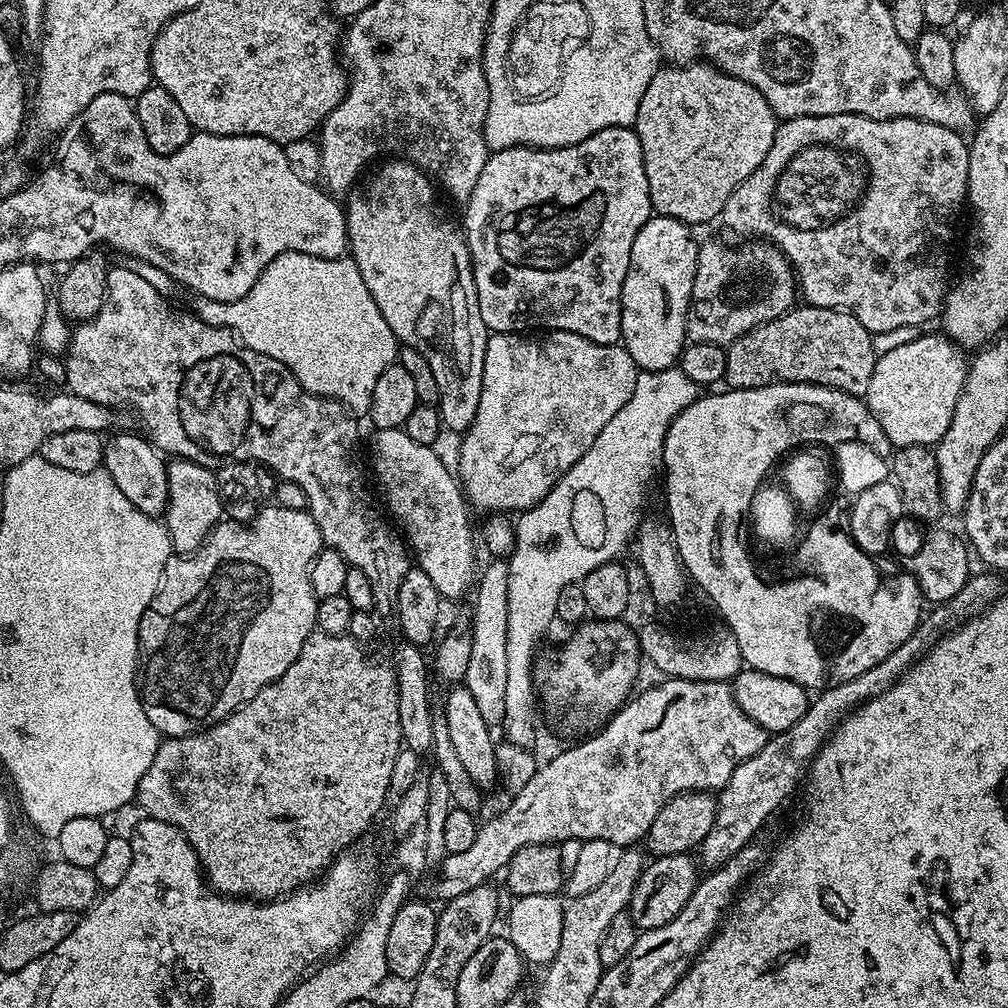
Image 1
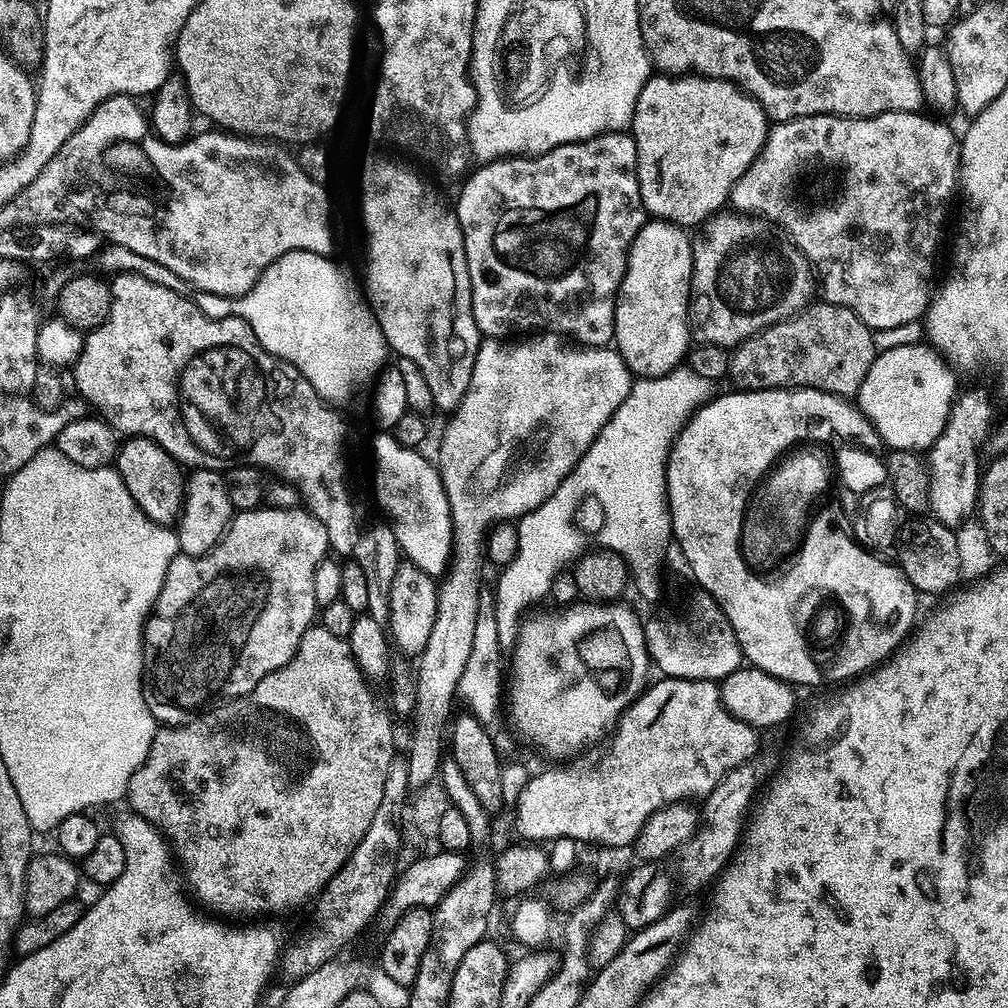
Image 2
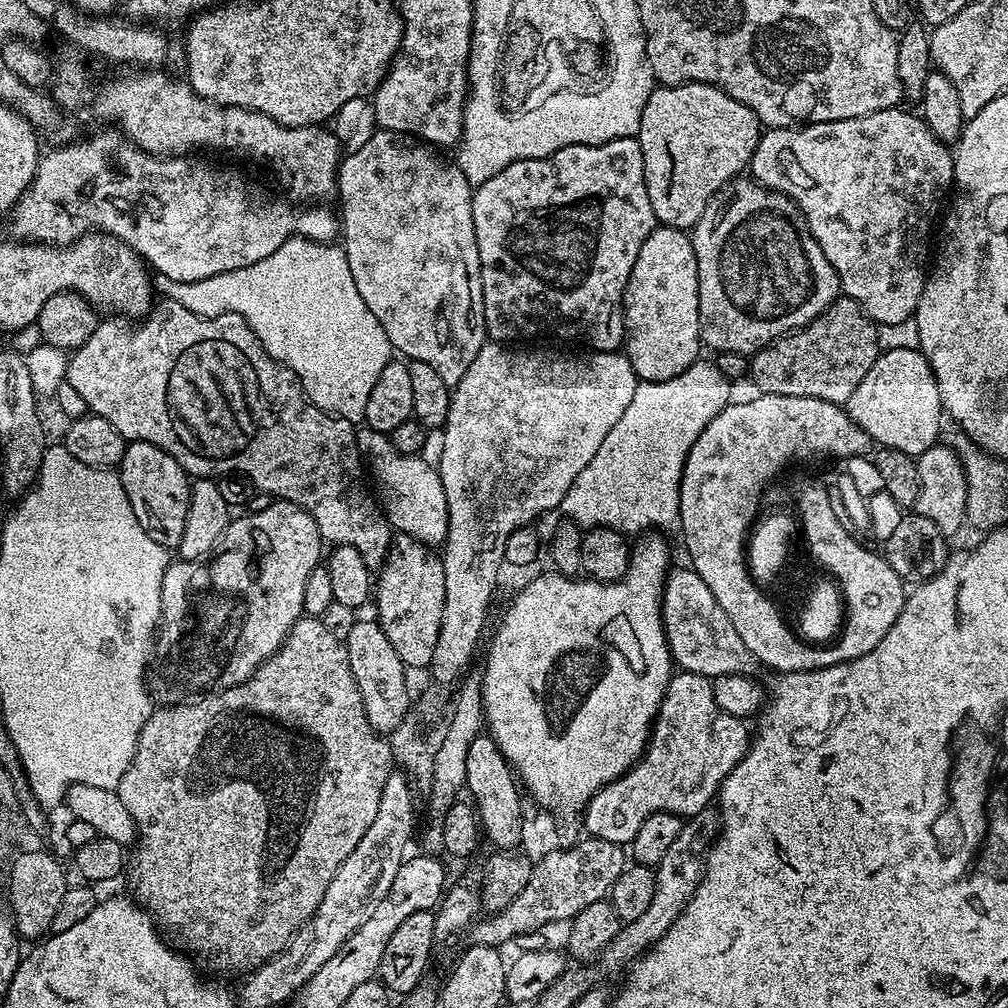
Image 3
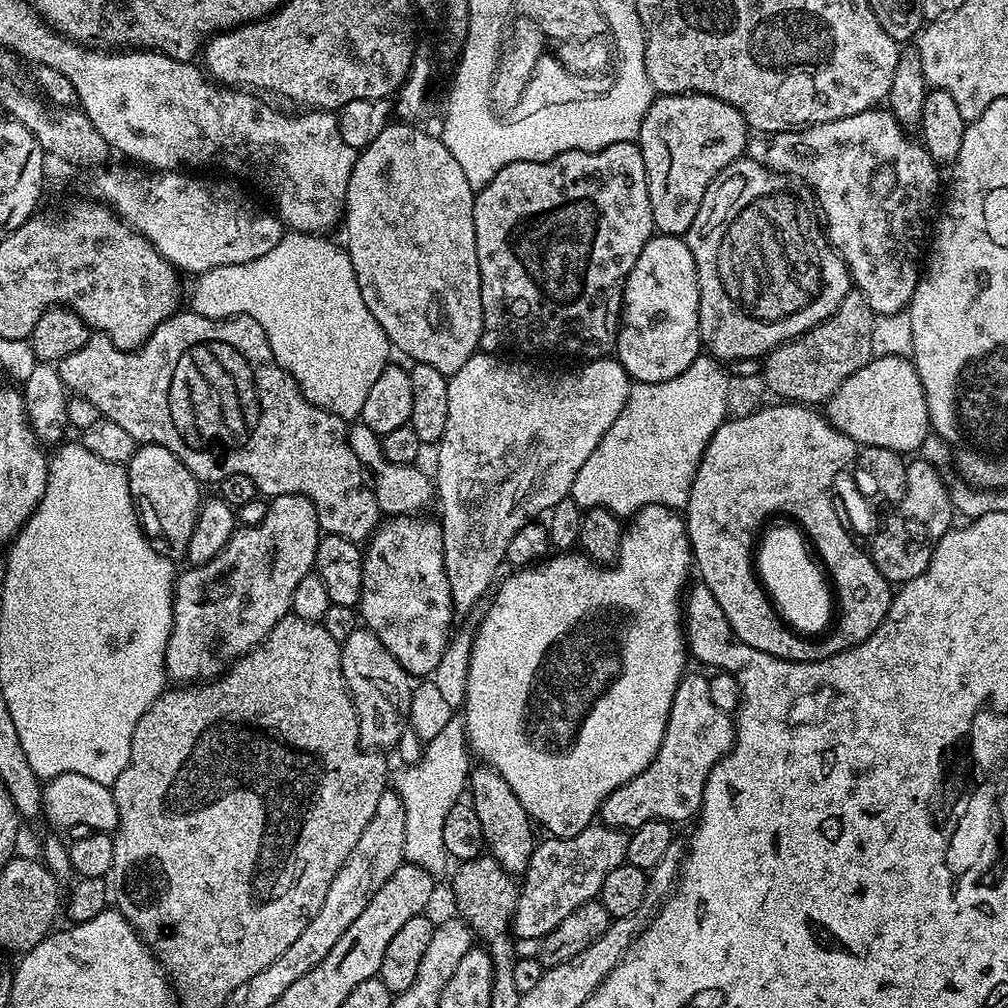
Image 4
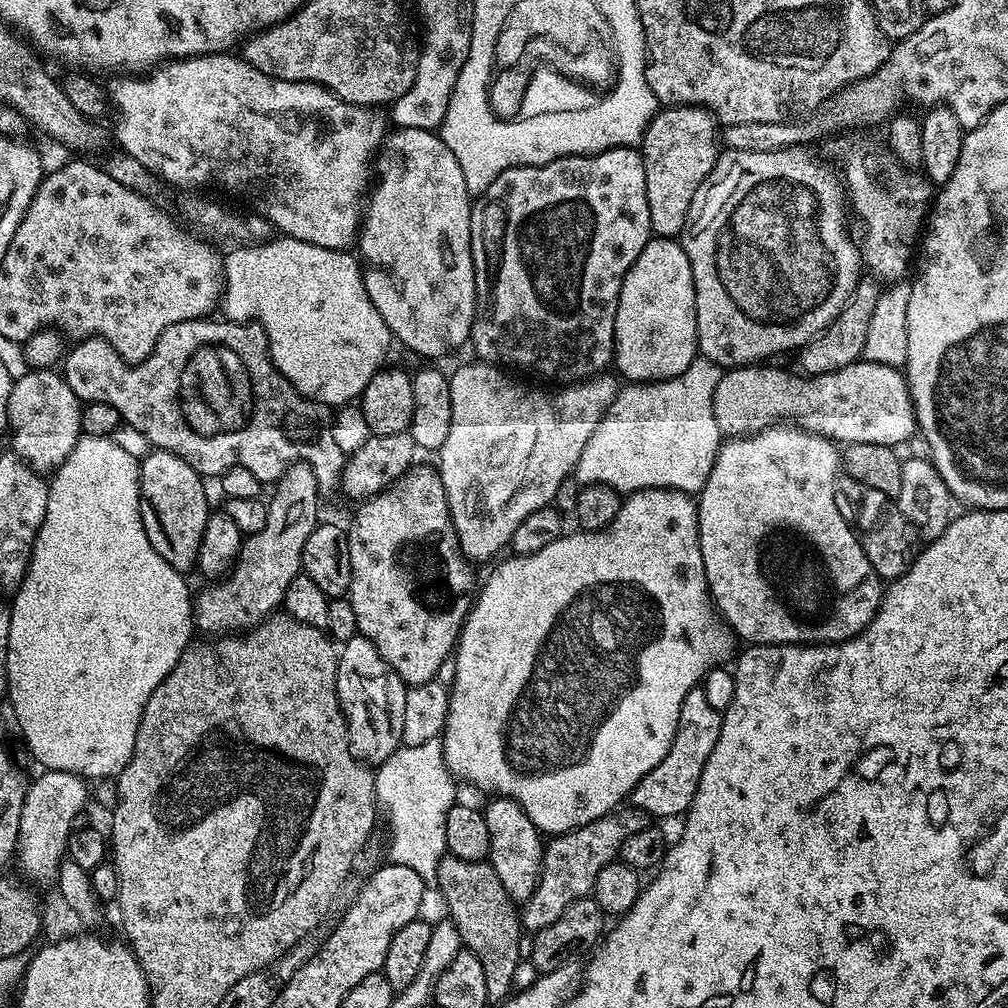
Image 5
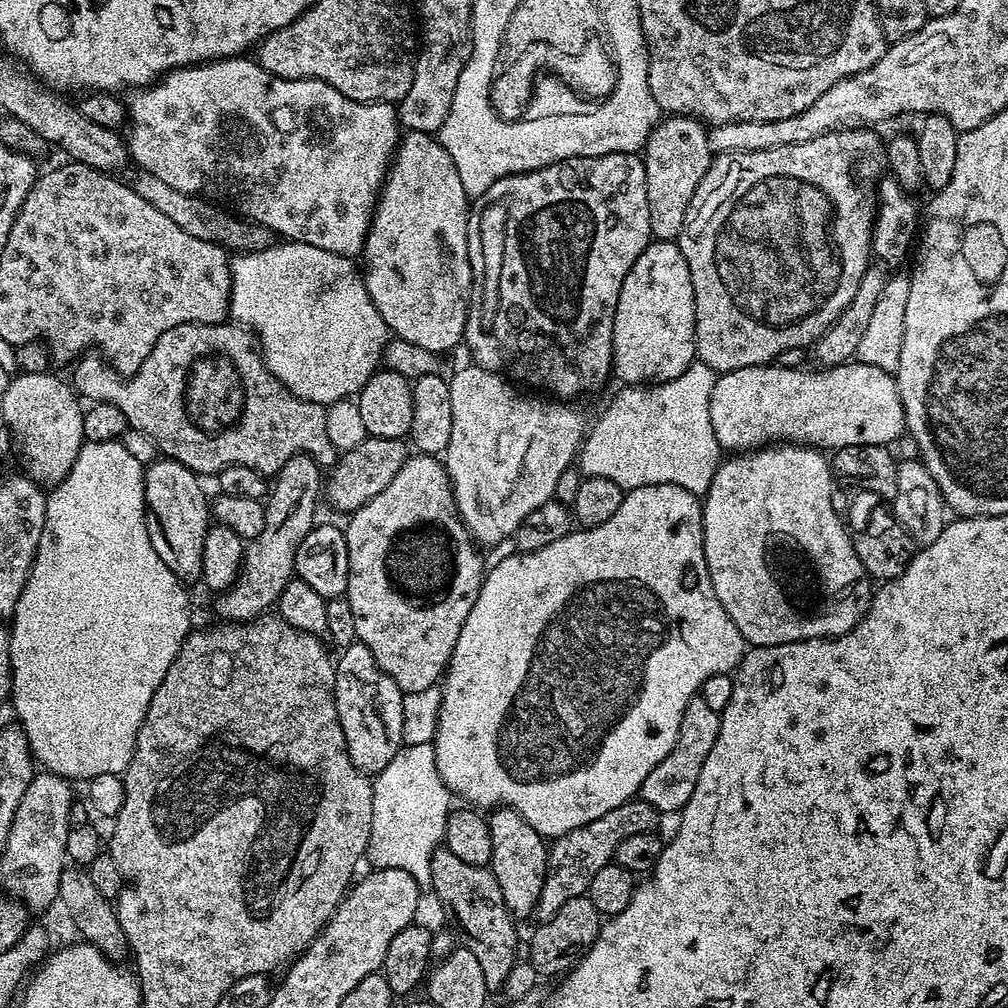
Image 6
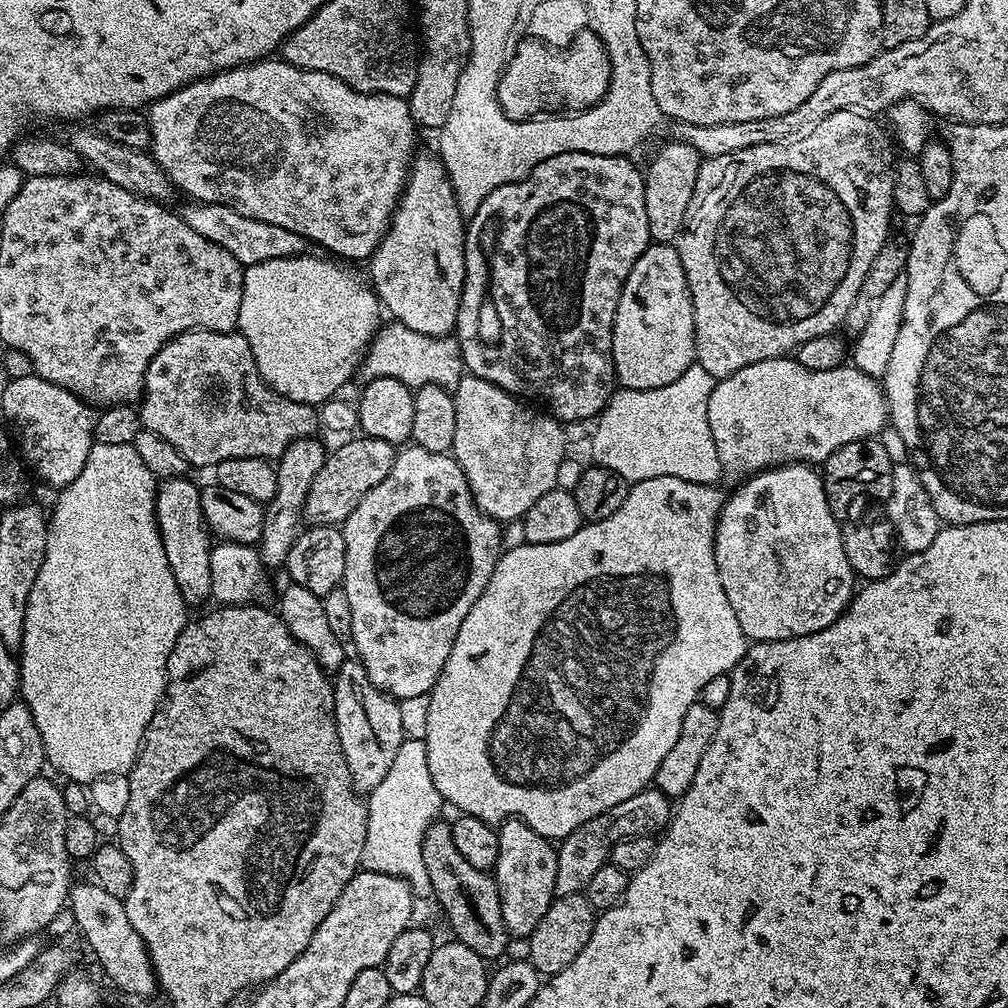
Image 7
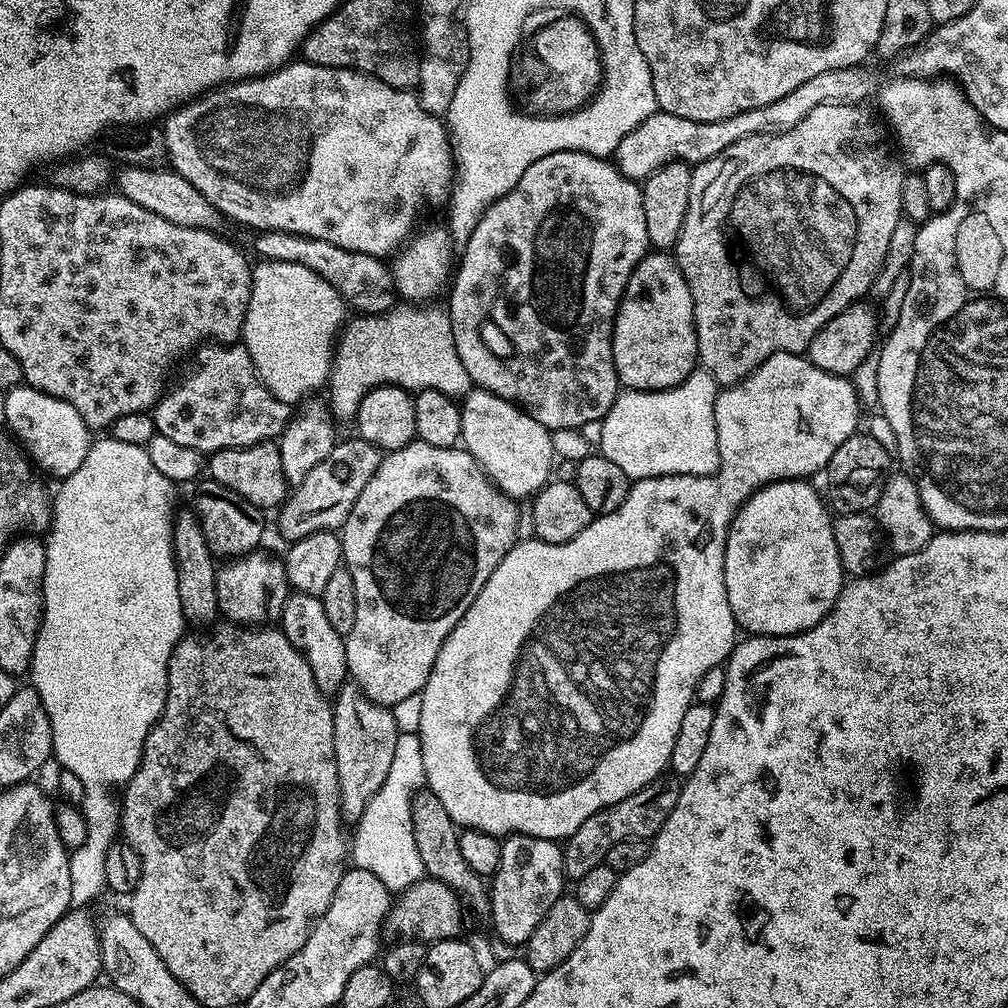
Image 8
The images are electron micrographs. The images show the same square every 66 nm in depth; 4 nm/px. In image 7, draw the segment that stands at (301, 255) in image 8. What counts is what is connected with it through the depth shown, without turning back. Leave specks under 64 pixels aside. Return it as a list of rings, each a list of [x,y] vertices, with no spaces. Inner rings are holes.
[[[188,202],[184,209],[179,209],[179,216],[184,219],[190,230],[202,234],[206,242],[214,242],[214,246],[222,246],[222,250],[230,250],[234,258],[242,265],[270,262],[274,258],[290,258],[307,253],[309,241],[302,239],[294,230],[286,230],[283,226],[274,226],[274,222],[258,222],[258,218],[246,218],[246,214],[238,214],[225,204],[206,204]]]

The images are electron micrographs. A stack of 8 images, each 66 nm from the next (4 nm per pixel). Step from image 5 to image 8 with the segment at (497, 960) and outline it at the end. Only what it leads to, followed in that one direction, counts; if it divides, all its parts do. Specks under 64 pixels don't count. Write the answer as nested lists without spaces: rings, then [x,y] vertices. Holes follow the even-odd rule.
[[[430,790],[423,791],[413,801],[412,818],[414,843],[425,873],[431,879],[444,883],[465,905],[468,903],[472,908],[487,909],[490,904],[489,889],[482,877],[474,874],[474,870],[470,870],[470,865],[462,858],[462,850],[458,850],[461,829],[452,821],[450,814],[446,814],[446,806],[442,806],[442,802],[438,802]]]

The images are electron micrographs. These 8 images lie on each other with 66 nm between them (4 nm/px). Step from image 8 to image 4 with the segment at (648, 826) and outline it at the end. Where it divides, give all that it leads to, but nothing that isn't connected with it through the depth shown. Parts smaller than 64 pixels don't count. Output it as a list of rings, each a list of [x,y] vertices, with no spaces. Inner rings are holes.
[[[593,822],[586,830],[574,834],[570,838],[544,838],[532,849],[532,857],[528,863],[528,869],[522,873],[522,883],[518,888],[516,897],[516,909],[512,915],[510,932],[517,941],[533,940],[539,942],[546,934],[550,934],[558,926],[558,922],[564,921],[572,911],[578,910],[586,902],[597,899],[602,890],[602,882],[614,866],[626,861],[626,846],[629,833],[618,828],[609,828],[603,822]]]

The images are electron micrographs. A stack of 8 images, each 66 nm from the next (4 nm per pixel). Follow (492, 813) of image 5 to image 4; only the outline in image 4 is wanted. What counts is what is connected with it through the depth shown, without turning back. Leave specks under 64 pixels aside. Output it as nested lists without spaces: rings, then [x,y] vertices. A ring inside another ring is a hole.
[[[479,767],[471,769],[470,803],[478,814],[478,823],[482,826],[487,855],[492,856],[507,872],[522,874],[528,869],[532,857],[534,821],[522,806],[522,802],[518,802],[518,794],[514,794],[514,790],[506,786],[506,778],[499,776],[494,768]]]

